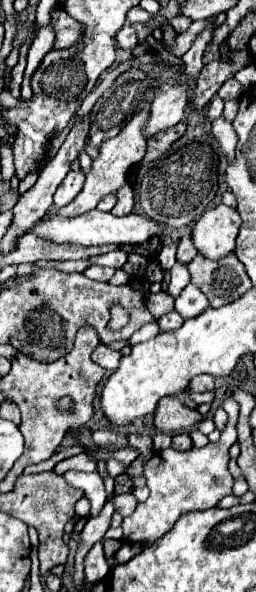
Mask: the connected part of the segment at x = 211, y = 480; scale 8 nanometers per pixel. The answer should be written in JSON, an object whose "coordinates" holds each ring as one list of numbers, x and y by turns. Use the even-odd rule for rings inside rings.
{"coordinates":[[229,396,223,404,223,410,229,414,229,422,225,430,221,432,219,442,207,444,203,448,191,448,185,452,177,452,173,448,165,448,153,454,151,460,145,462,143,474,147,478,149,498,143,504,137,504,135,512,127,518,123,518,123,540,125,542,139,542,139,544,153,544,157,538,161,538,171,526,177,522,177,518,191,510,207,510,215,508,221,498,231,494,233,488,233,476,227,470,229,462,229,448,237,440,237,416,239,416,239,404]]}

